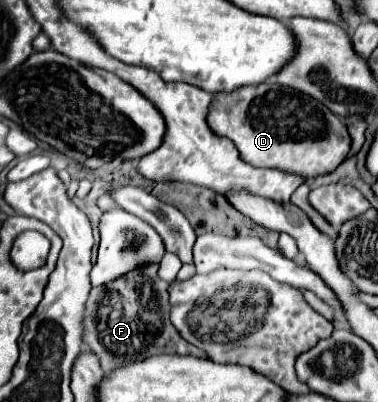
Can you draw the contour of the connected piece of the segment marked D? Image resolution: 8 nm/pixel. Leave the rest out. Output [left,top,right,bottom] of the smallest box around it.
[206,81,350,179]

